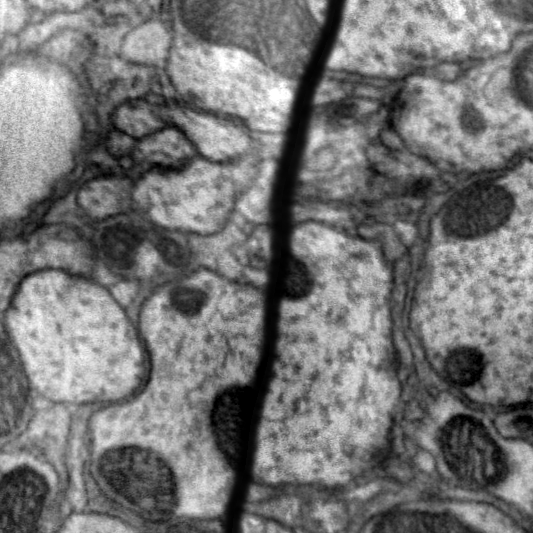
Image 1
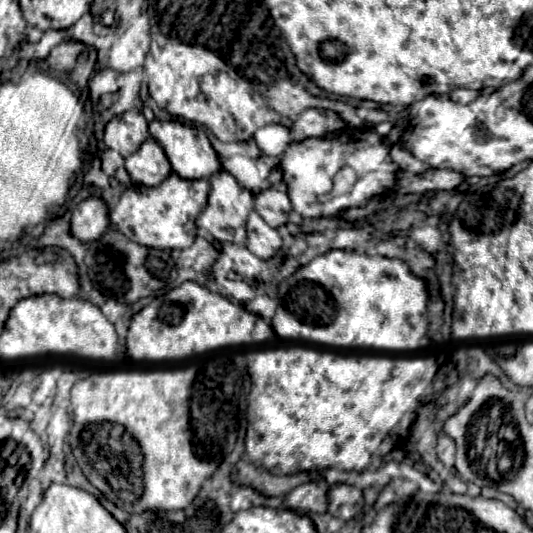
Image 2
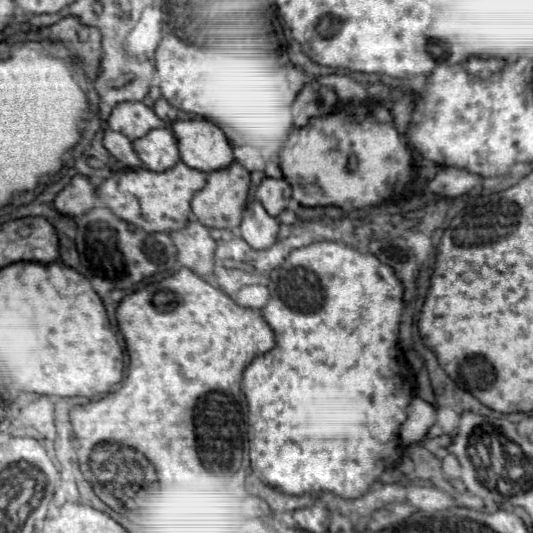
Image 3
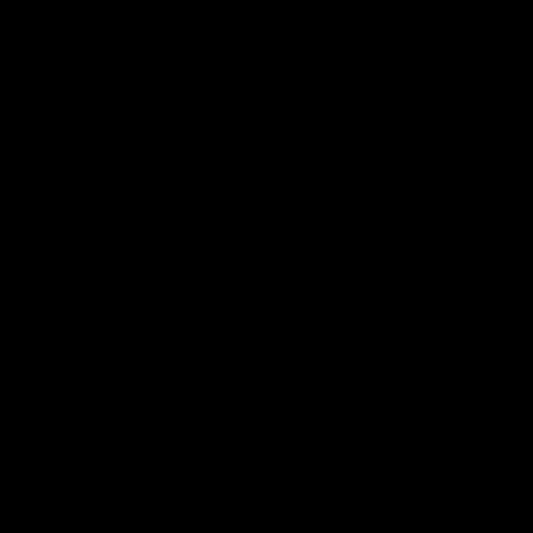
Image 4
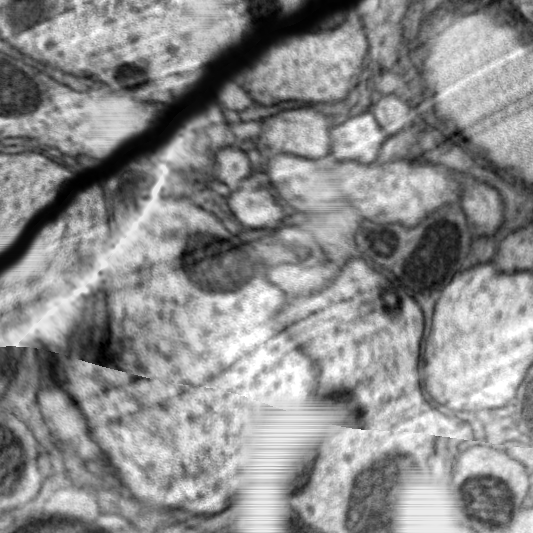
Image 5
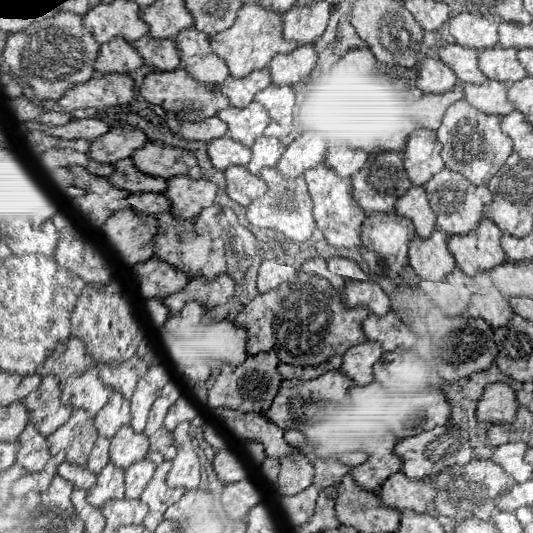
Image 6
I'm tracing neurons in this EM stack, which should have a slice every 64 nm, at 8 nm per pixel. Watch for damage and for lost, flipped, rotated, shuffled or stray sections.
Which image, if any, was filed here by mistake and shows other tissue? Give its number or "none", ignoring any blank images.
6

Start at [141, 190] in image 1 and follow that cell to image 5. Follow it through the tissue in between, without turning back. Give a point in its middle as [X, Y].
[403, 193]

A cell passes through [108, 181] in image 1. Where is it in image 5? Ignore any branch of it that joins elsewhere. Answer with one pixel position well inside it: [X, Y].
[483, 207]

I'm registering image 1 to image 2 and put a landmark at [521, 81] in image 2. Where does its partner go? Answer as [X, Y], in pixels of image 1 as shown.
[511, 52]

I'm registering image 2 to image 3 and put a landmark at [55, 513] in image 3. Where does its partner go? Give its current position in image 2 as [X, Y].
[40, 495]

